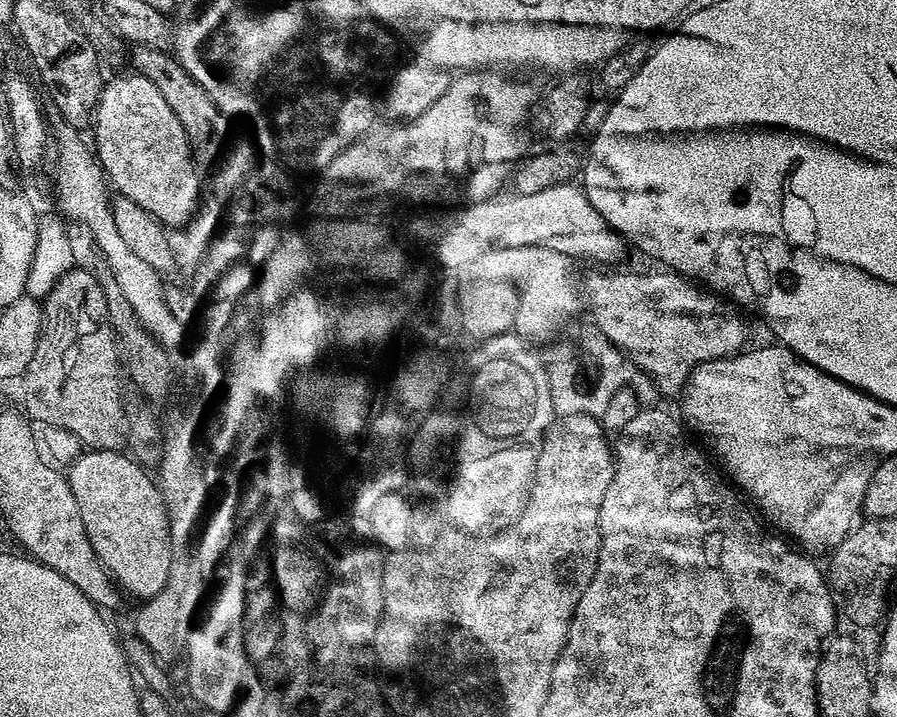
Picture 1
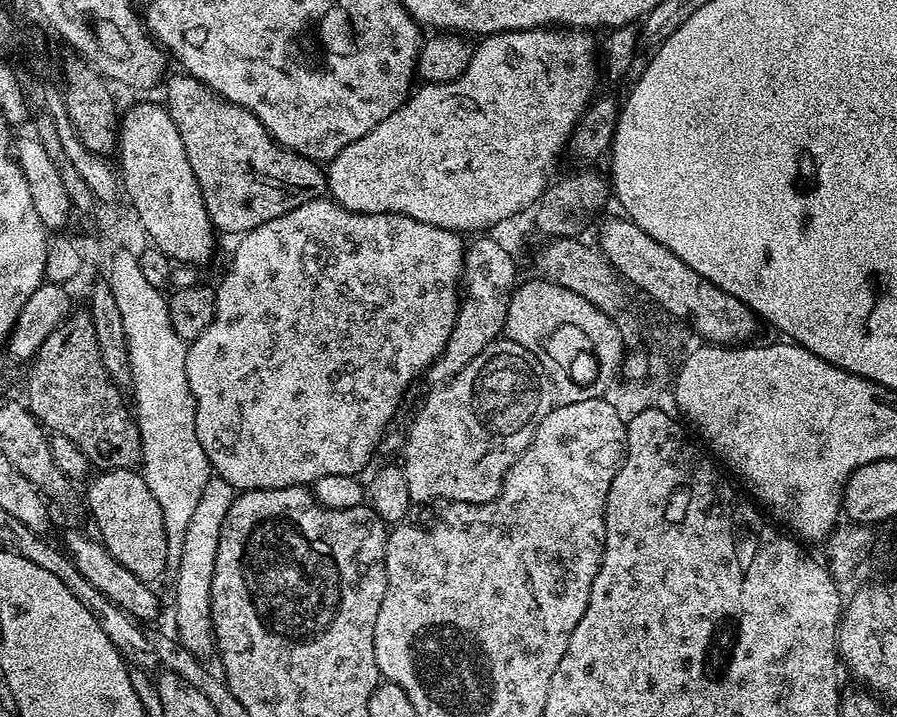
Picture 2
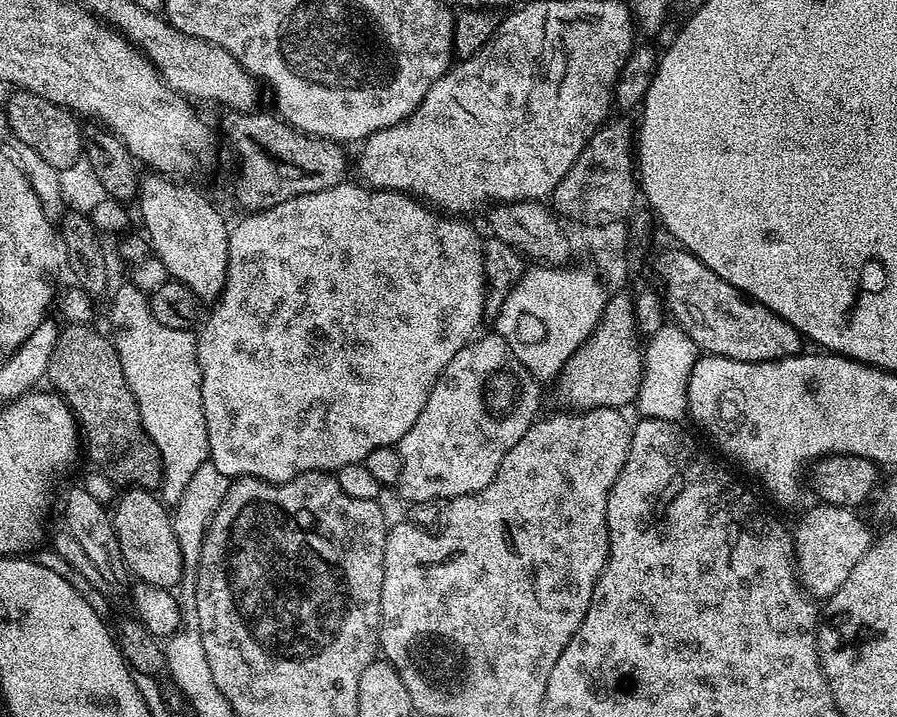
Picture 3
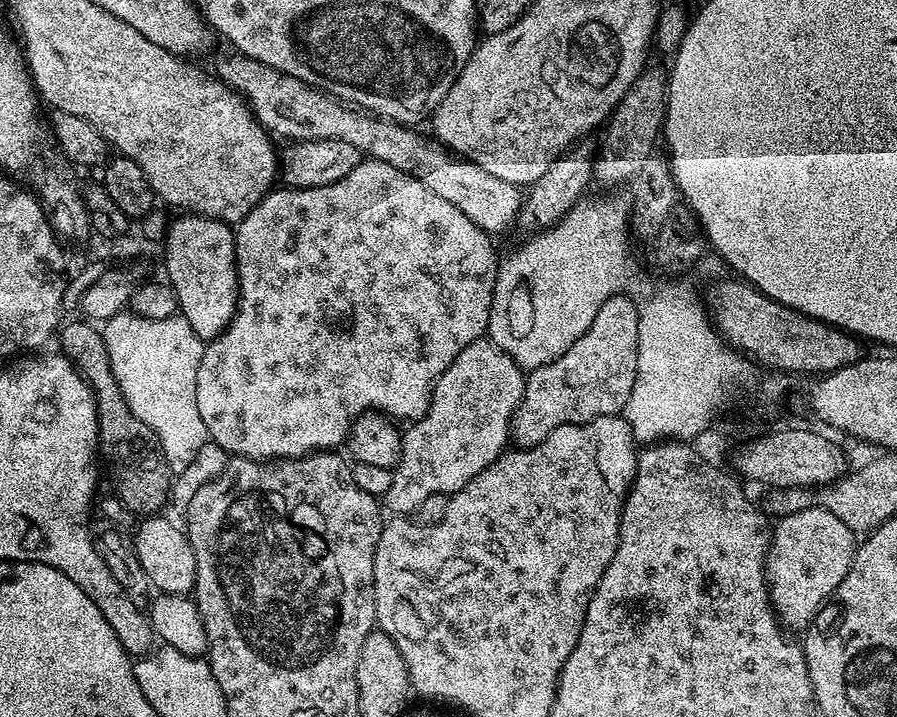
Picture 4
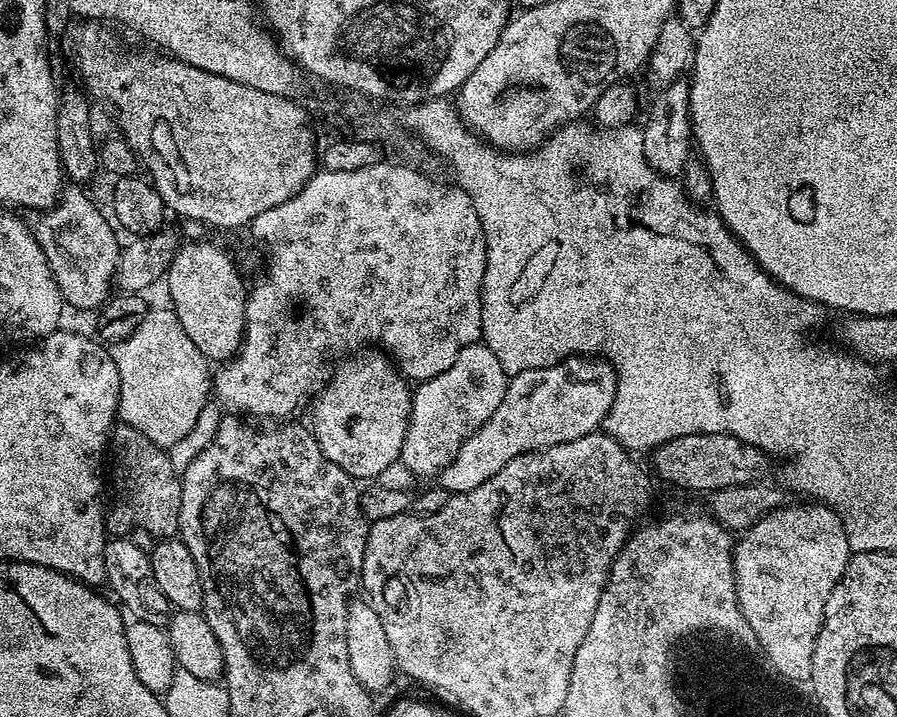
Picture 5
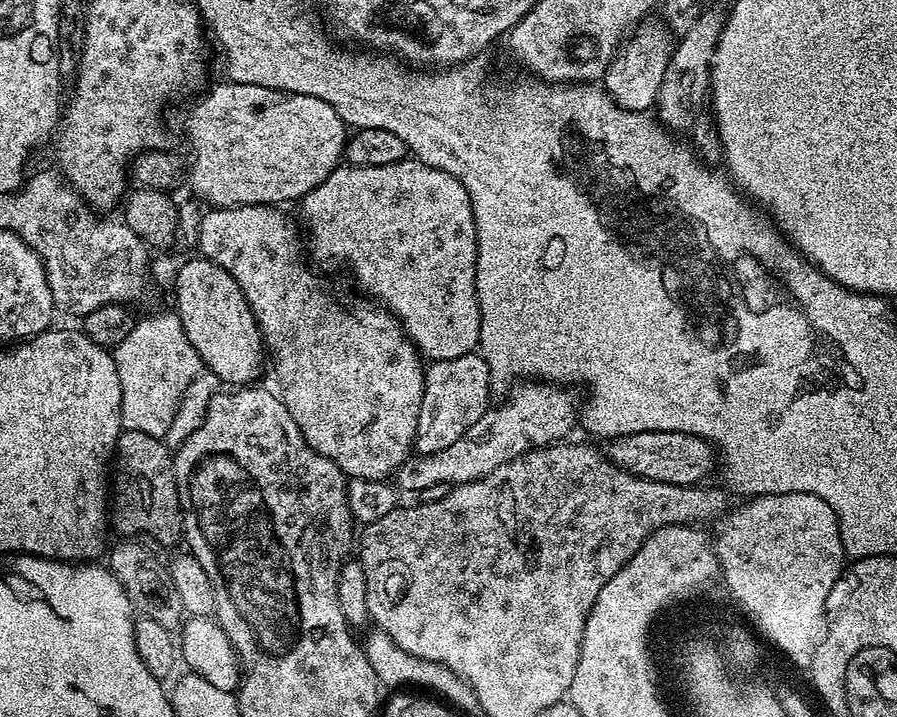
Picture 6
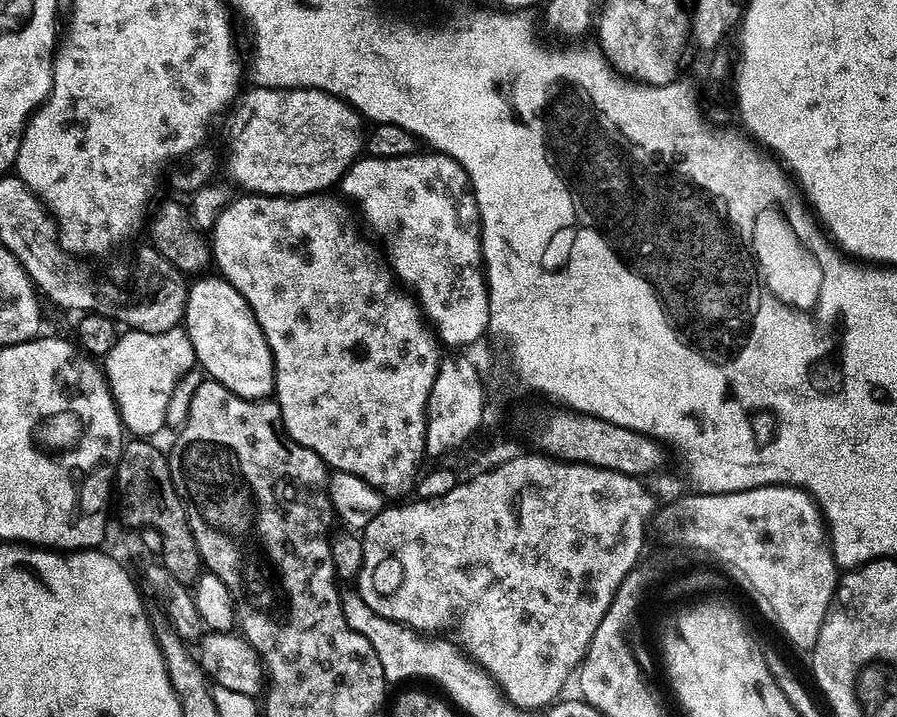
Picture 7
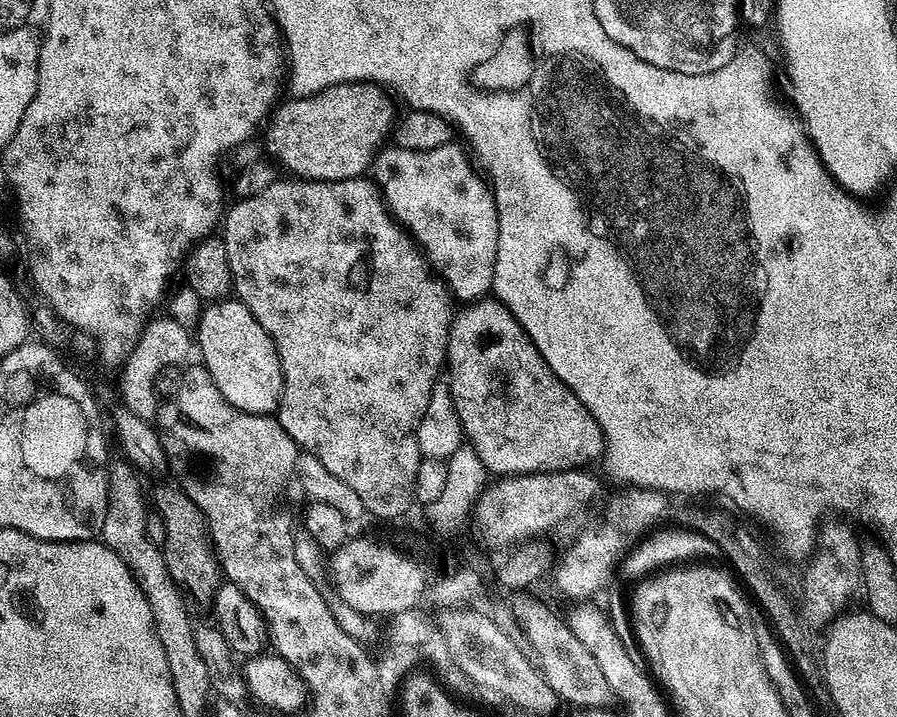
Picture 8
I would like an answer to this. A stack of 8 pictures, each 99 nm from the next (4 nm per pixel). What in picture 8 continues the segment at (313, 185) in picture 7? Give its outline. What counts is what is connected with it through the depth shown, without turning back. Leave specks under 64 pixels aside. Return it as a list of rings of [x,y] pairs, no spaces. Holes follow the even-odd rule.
[[[335,84],[313,96],[277,103],[263,129],[267,155],[280,160],[285,173],[302,180],[354,180],[371,169],[377,152],[389,139],[393,97],[379,84]]]

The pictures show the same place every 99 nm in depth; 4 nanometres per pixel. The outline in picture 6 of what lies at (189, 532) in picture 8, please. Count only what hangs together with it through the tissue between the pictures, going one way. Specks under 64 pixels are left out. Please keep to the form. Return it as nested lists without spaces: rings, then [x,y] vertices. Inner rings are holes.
[[[121,431],[114,453],[114,484],[124,491],[124,512],[134,531],[157,539],[164,550],[181,543],[184,534],[184,514],[180,510],[180,495],[172,469],[174,456],[161,437],[141,432]]]

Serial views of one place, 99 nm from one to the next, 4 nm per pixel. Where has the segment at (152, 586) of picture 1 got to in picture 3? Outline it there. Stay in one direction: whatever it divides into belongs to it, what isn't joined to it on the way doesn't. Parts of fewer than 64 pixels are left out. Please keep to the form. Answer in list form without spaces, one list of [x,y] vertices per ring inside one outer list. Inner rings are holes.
[[[128,488],[119,493],[112,512],[112,525],[122,546],[122,558],[129,573],[137,581],[175,589],[184,577],[182,550],[174,538],[174,526],[169,509],[159,495],[146,488]]]

